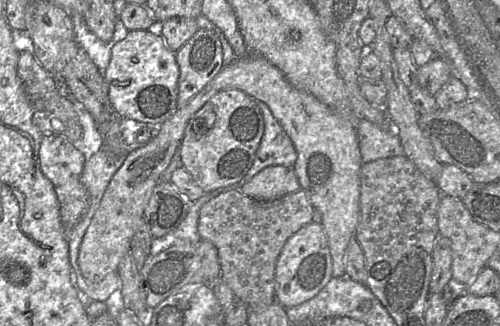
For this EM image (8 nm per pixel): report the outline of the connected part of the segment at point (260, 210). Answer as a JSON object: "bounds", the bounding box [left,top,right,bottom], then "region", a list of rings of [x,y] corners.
{"bounds":[199,189,314,308],"region":[[[239,189],[221,192],[207,201],[199,211],[200,240],[211,242],[217,249],[220,279],[248,308],[263,308],[275,301],[275,264],[289,237],[313,222],[314,208],[303,189],[276,200],[248,197]]]}

